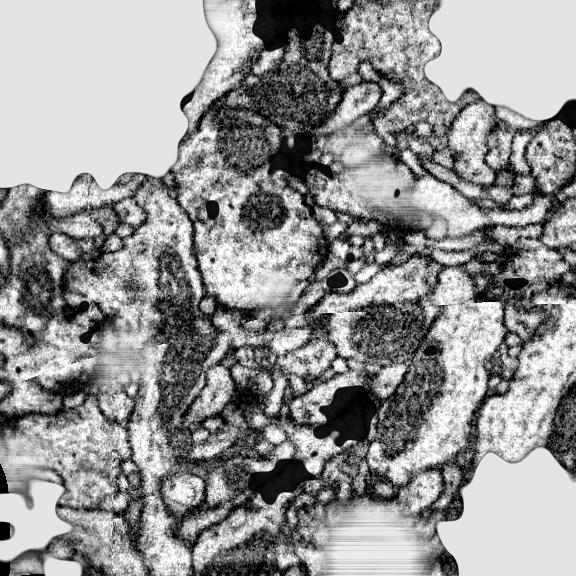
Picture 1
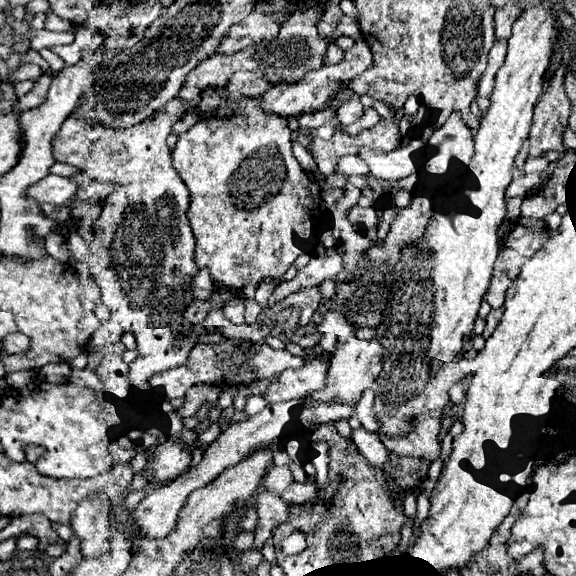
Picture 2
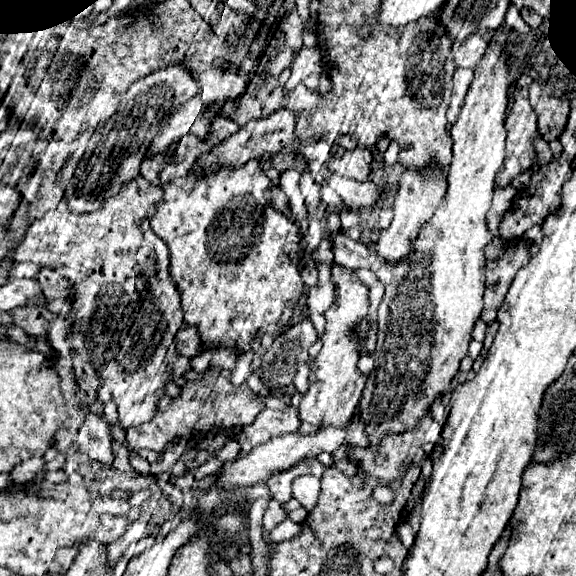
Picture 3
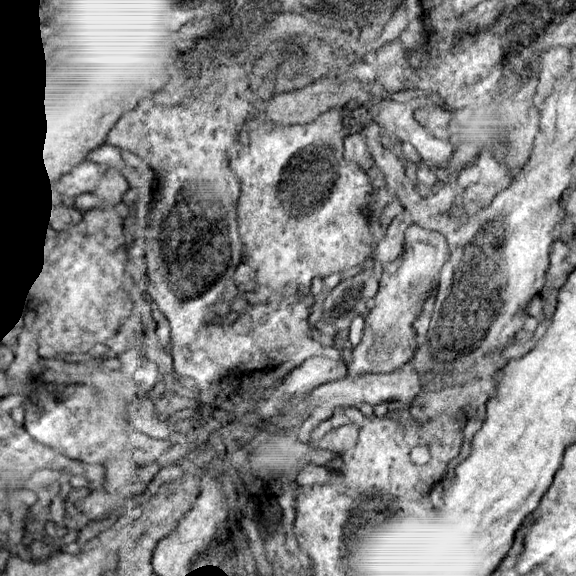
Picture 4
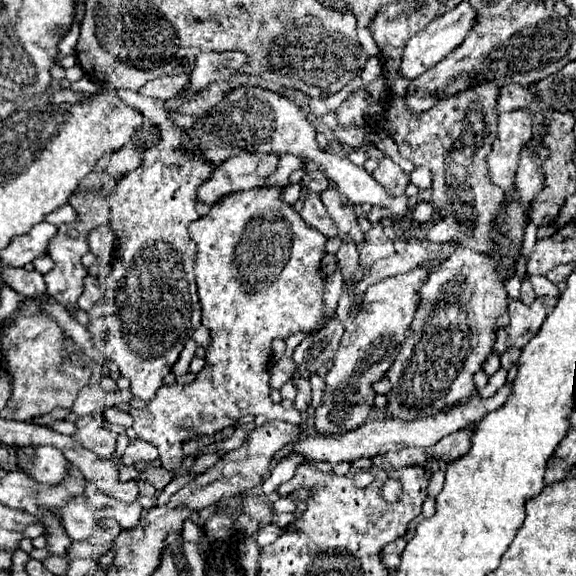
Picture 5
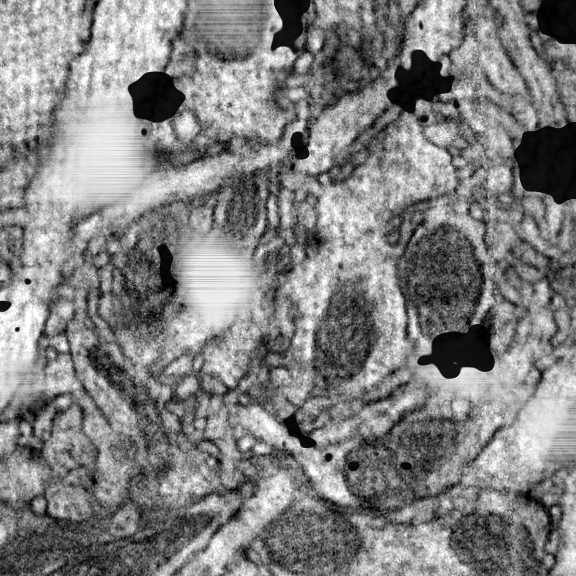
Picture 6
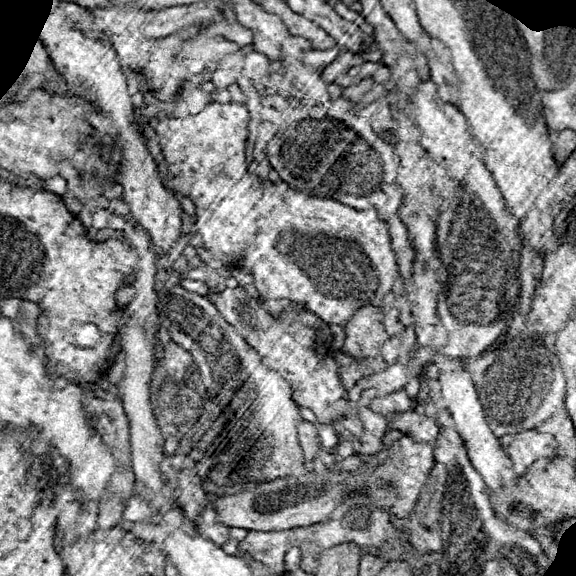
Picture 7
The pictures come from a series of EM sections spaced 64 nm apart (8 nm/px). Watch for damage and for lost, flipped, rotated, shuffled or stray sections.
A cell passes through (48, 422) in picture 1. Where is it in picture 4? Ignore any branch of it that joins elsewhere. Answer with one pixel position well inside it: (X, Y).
(91, 438)

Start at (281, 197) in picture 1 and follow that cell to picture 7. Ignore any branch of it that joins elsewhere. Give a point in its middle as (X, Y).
(333, 259)

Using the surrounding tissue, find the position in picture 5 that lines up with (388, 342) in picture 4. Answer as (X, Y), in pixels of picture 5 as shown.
(349, 402)

